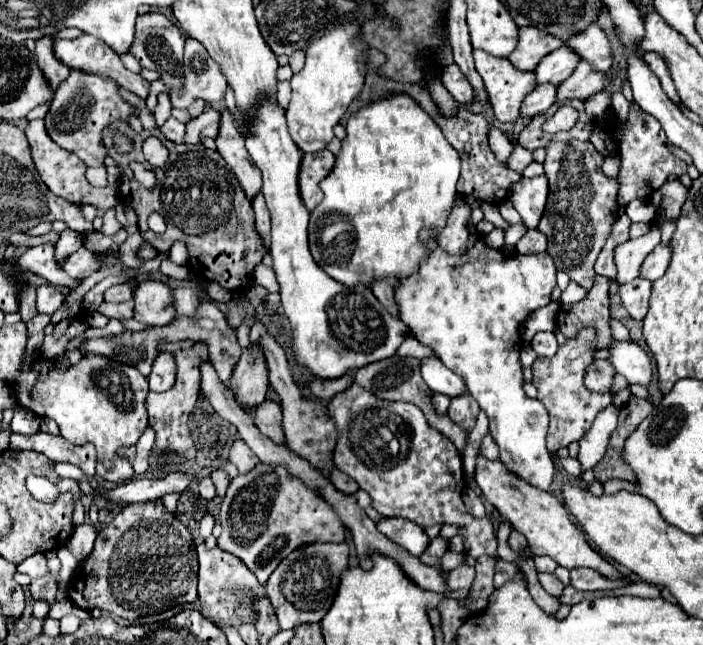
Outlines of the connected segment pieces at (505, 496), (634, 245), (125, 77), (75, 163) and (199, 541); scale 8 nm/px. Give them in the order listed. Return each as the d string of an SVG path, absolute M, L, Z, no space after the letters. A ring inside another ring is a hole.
M478 456L476 482L484 498L498 508L498 512L512 524L512 528L516 528L518 532L526 536L528 546L534 550L536 556L550 556L552 560L558 562L558 566L564 566L570 570L572 568L592 568L600 572L604 578L610 578L610 580L626 578L626 582L632 582L630 576L624 576L622 572L618 572L596 550L592 550L592 546L586 542L584 532L572 522L566 506L554 494L536 490L534 486L528 486L528 482L520 482L520 478L504 470L502 462L498 460L490 462L490 460L484 460L484 456Z
M652 224L650 232L646 236L640 236L636 240L628 240L616 248L616 268L618 268L618 284L632 282L640 274L640 266L644 258L654 250L654 246L660 242L660 228Z
M82 34L74 40L54 38L54 50L56 58L68 68L110 76L128 92L140 96L142 100L148 98L148 82L140 74L126 70L120 56L110 46L104 46L104 42L100 42L98 38L92 38L88 34Z
M32 120L28 122L26 128L26 138L30 142L30 152L32 152L32 160L34 166L40 174L40 178L44 180L44 184L56 194L62 196L74 204L94 204L94 206L102 206L102 204L118 204L118 196L112 188L94 188L88 184L88 180L84 178L86 166L80 162L80 158L76 158L76 154L68 154L68 150L60 150L50 138L48 132L44 128L44 120Z
M196 538L196 552L200 562L198 572L198 600L202 604L202 614L208 620L214 620L220 624L228 624L236 628L236 622L256 622L254 610L252 610L252 594L264 594L264 586L258 582L258 578L240 562L240 558L220 550L212 548L208 550L204 544L204 538Z

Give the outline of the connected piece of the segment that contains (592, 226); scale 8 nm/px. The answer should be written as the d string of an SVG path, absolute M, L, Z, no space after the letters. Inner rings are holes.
M570 140L550 142L546 146L544 168L548 178L548 202L538 228L548 238L548 254L556 268L586 290L592 288L596 276L594 262L618 214L618 182L602 172L602 162L604 158L596 152L592 142Z

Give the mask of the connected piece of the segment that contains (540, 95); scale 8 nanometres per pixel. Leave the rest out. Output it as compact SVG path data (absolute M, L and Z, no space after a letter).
M540 84L540 86L536 86L536 90L532 94L528 94L528 98L524 100L522 116L532 118L532 116L552 108L556 104L556 90L558 90L556 84Z

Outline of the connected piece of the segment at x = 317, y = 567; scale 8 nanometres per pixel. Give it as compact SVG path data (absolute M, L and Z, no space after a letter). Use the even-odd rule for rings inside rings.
M312 542L306 546L296 548L294 552L288 554L280 562L280 566L272 572L272 576L266 582L266 596L270 598L280 628L296 628L302 624L310 622L320 622L326 612L330 610L338 586L340 586L340 576L348 568L348 544L330 544L330 542ZM324 602L326 602L326 612L324 612Z

